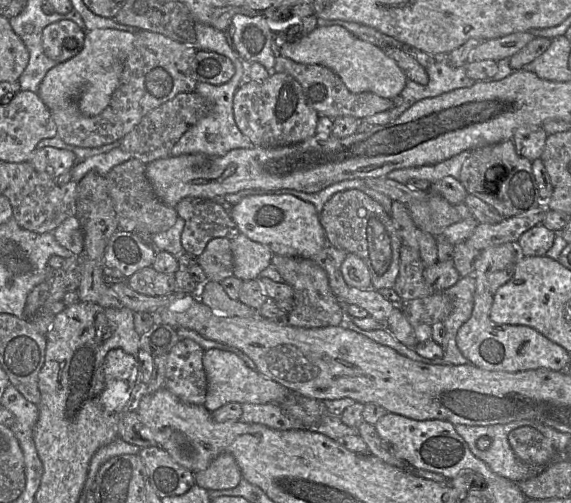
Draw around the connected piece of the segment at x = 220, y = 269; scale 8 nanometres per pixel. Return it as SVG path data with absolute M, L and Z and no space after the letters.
M214 238L198 257L198 264L203 268L208 281L221 283L224 279L234 276L231 240Z

